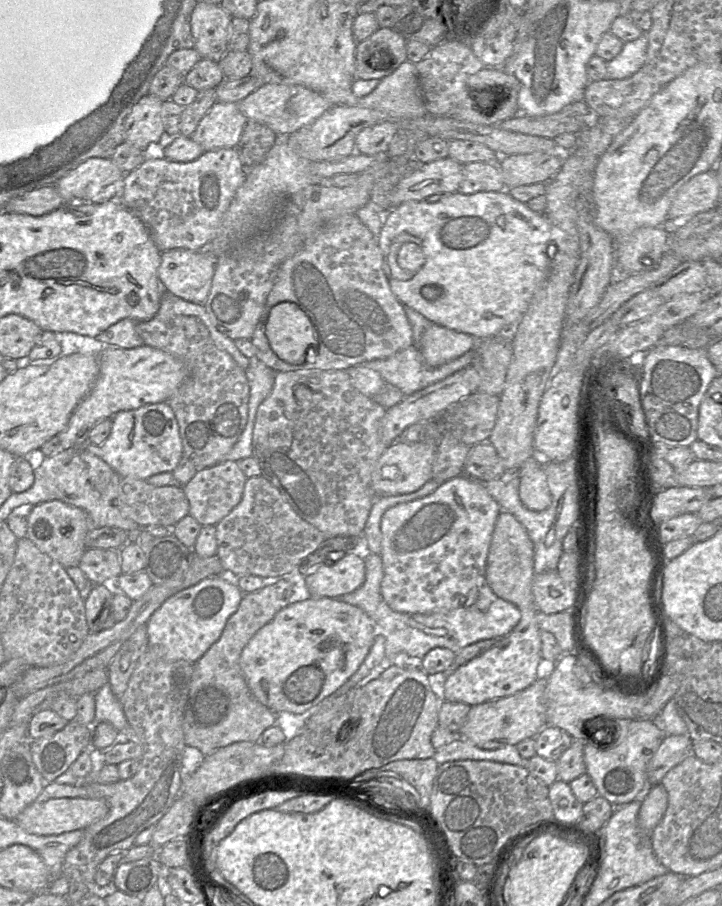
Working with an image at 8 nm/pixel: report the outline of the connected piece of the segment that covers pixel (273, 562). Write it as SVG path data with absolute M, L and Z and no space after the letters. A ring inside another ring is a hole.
M263 475L247 479L241 501L216 528L215 555L221 562L222 570L230 571L238 578L255 575L275 580L293 574L326 540L324 534L300 517L279 489Z

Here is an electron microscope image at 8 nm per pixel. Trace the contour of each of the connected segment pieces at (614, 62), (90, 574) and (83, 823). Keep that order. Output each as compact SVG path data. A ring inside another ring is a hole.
M643 33L638 39L624 43L620 52L606 62L606 78L624 79L639 70L646 58L647 37Z
M87 549L78 567L91 583L104 585L106 579L113 581L122 574L120 550Z
M55 781L45 785L36 800L28 805L16 818L19 826L29 833L38 835L58 835L85 829L103 818L109 811L104 798L92 798L84 785L58 784Z

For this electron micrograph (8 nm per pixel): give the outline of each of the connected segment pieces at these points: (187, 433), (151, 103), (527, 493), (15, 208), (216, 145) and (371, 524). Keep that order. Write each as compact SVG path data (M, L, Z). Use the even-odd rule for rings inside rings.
M167 290L162 292L160 308L156 315L147 321L137 322L136 329L145 345L174 356L185 367L186 376L183 382L167 401L178 422L183 457L189 459L197 471L220 463L237 443L247 425L250 386L246 370L240 368L229 353L217 348L209 329L200 320L174 312Z
M146 95L133 108L125 123L125 142L144 150L150 143L166 138L163 101Z
M531 457L520 469L519 497L529 509L541 511L550 504L550 496L544 474Z
M44 186L12 198L7 203L5 211L17 214L42 216L64 204L65 201L60 195L57 186Z
M216 102L190 136L204 152L236 148L248 119L235 103Z
M429 480L418 490L396 496L382 496L375 499L371 507L368 525L365 527L367 549L372 553L366 556L365 582L355 591L345 594L339 598L342 601L361 608L374 622L376 637L373 645L365 657L358 670L331 696L324 699L318 705L308 709L312 710L312 715L321 710L323 706L336 697L346 695L358 681L367 675L374 666L384 658L388 658L392 665L395 657L399 653L406 653L409 656L423 660L425 655L436 647L444 647L457 653L462 648L481 640L498 638L507 635L520 621L522 612L520 609L505 599L498 597L490 588L488 583L484 583L478 590L477 599L471 606L460 606L453 610L434 610L428 613L401 613L392 610L381 595L381 582L384 571L382 559L379 555L381 549L381 529L382 516L389 509L401 503L407 503L416 499L424 498L432 494L436 488L444 481Z

